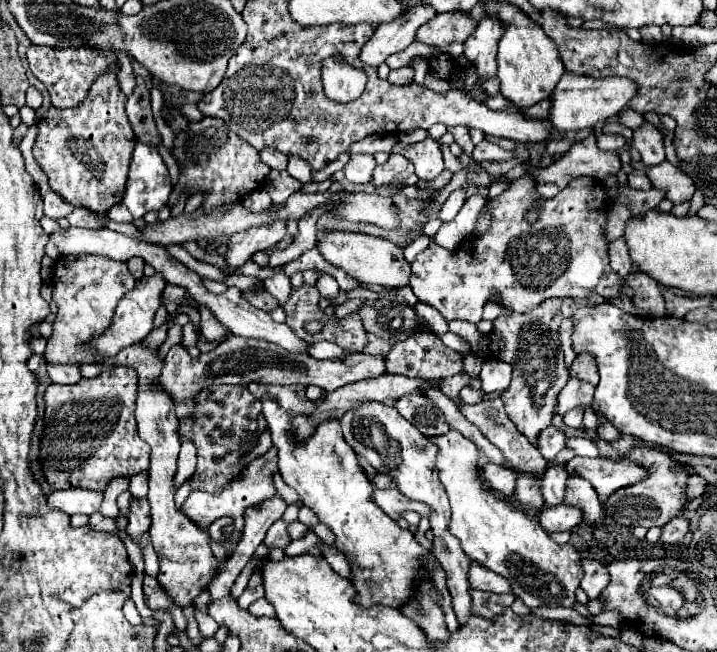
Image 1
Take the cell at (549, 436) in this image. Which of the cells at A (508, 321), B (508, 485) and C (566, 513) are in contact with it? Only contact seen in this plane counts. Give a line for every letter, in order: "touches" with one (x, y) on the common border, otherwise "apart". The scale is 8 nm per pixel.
A: touches (540, 432)
B: apart
C: apart

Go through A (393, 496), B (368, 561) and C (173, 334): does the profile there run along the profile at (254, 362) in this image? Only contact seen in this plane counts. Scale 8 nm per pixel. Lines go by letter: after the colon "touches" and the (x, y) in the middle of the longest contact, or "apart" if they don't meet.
A: apart
B: touches (276, 384)
C: touches (170, 348)

